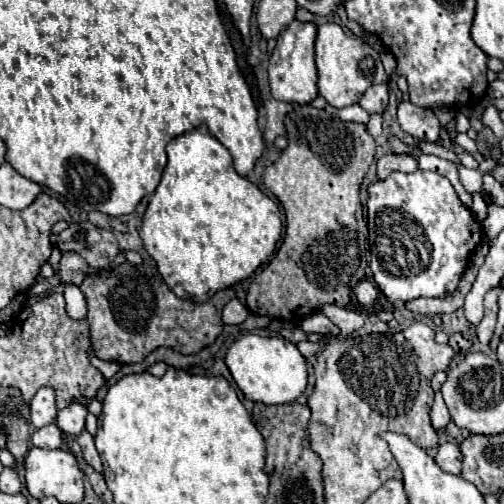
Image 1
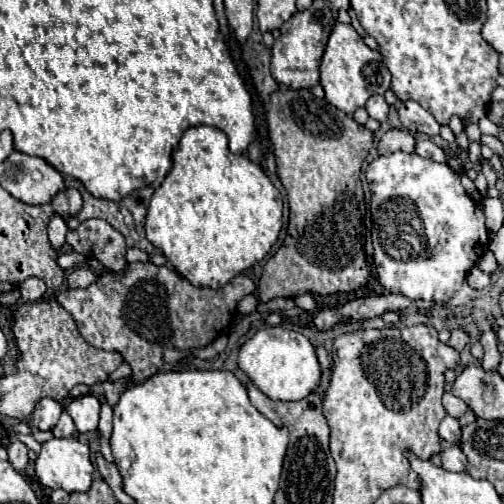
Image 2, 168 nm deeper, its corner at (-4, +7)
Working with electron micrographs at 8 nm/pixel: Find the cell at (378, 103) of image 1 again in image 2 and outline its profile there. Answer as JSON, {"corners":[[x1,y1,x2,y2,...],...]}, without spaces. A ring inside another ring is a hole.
{"corners":[[383,95,369,97,365,109,367,109,369,117,373,117,373,119,377,119,377,121,381,121,381,123,383,123,383,121,387,119,387,115,389,115,389,105,387,105,387,101,385,101]]}

